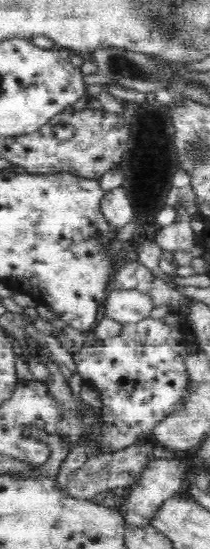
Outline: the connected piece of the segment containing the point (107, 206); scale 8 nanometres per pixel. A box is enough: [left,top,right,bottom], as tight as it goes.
[100,186,135,229]

